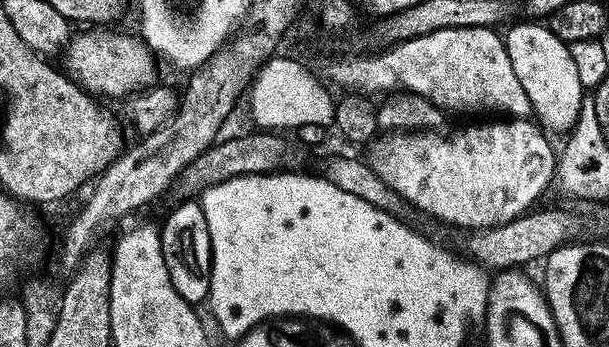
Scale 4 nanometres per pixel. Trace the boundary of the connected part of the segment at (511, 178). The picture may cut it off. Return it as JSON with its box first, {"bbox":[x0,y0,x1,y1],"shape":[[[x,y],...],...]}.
{"bbox":[369,119,557,230],"shape":[[[534,119],[488,120],[488,124],[467,124],[448,136],[435,132],[439,130],[380,135],[369,144],[371,169],[408,205],[416,204],[447,224],[466,230],[507,224],[524,215],[534,205],[531,203],[552,187],[557,152]]]}

